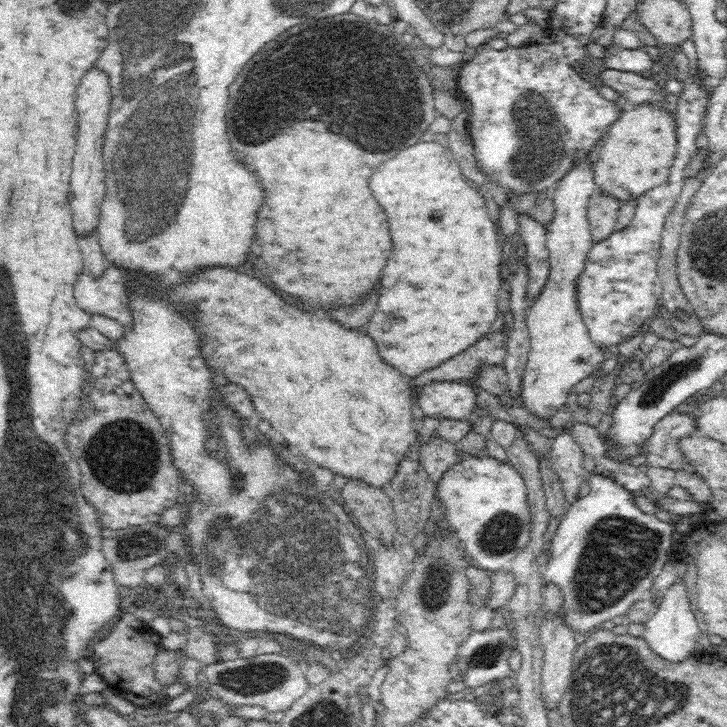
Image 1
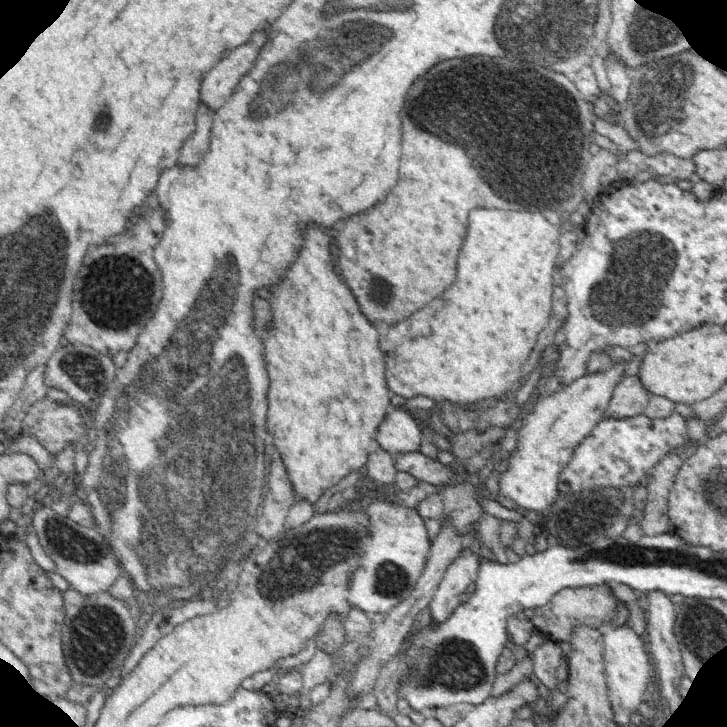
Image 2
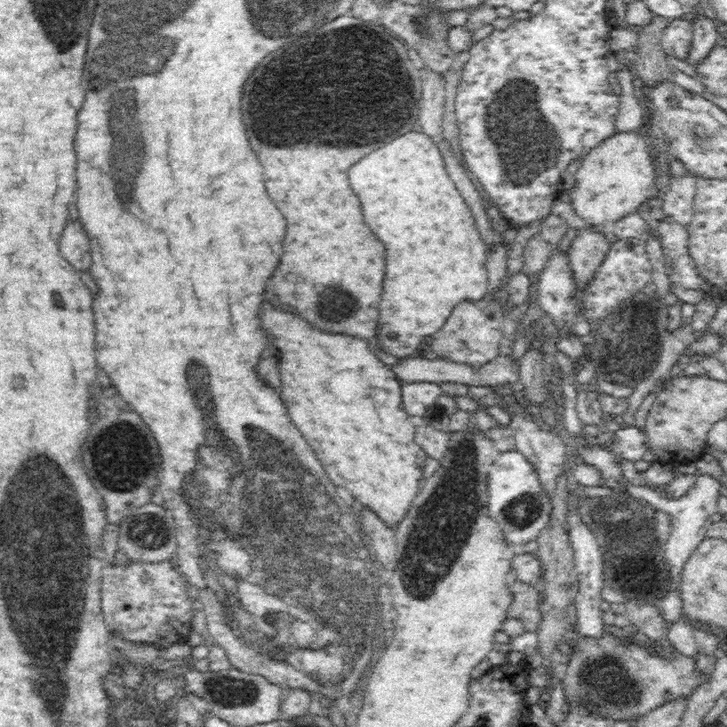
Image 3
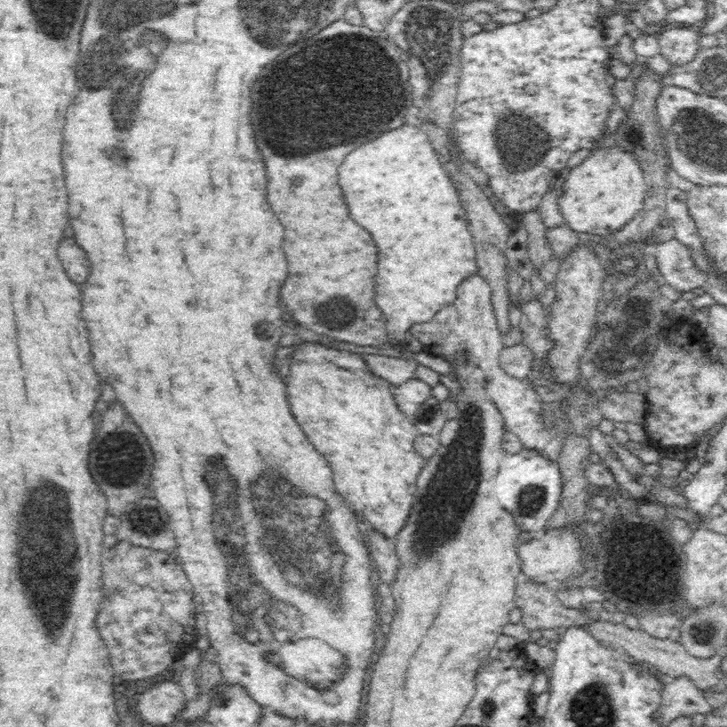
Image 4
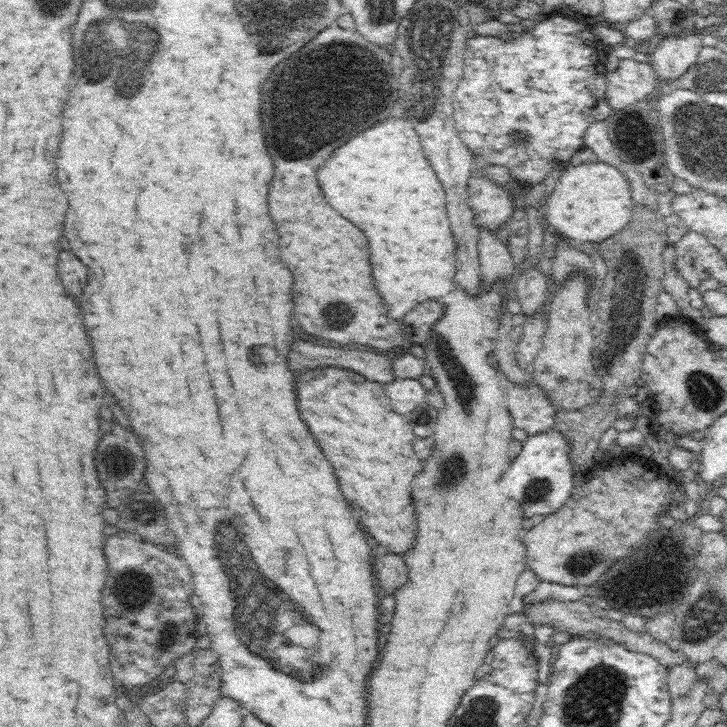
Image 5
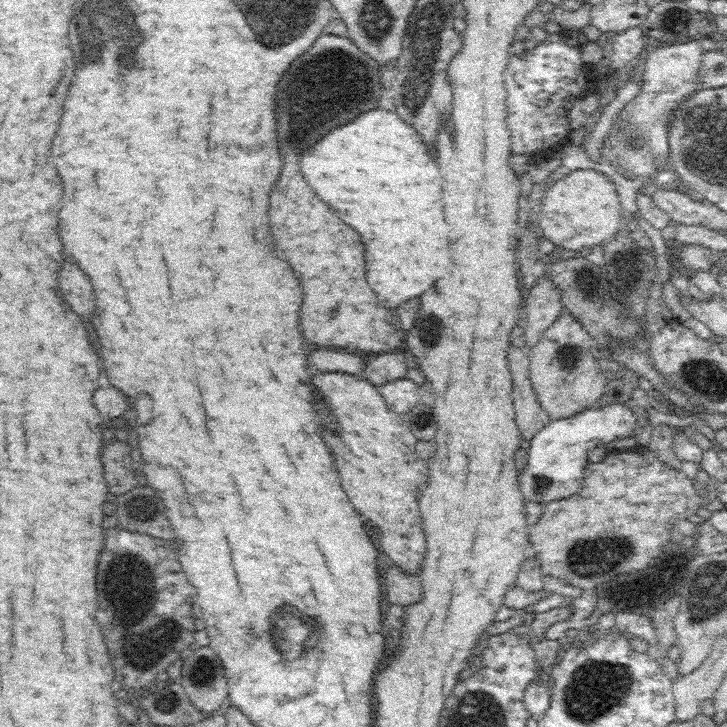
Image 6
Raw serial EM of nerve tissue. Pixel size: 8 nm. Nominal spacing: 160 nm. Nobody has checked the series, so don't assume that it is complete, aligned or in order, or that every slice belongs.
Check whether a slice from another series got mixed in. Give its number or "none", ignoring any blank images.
none

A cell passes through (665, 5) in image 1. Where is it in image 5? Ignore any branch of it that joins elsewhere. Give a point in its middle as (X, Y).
(675, 54)

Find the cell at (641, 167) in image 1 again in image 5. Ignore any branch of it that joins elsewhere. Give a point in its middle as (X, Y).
(591, 202)

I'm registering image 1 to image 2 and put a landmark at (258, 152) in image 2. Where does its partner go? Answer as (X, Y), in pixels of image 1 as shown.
(151, 259)

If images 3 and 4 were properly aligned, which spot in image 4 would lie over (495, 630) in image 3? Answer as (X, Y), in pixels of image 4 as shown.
(495, 630)

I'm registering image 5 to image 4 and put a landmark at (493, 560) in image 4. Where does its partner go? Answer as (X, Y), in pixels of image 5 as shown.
(493, 560)

